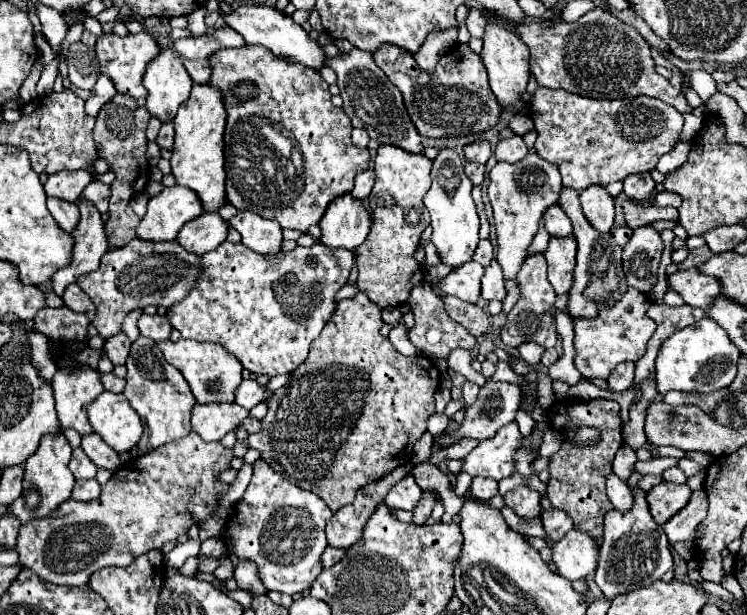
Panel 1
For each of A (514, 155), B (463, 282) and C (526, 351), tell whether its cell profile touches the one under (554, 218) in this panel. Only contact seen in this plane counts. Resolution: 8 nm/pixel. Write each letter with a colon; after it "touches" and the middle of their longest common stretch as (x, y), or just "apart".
A: apart
B: apart
C: apart

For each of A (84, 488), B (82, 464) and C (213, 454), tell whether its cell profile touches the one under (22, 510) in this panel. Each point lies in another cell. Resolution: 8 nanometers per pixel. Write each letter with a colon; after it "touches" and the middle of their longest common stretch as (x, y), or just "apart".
A: touches (72, 488)
B: touches (69, 467)
C: touches (46, 516)

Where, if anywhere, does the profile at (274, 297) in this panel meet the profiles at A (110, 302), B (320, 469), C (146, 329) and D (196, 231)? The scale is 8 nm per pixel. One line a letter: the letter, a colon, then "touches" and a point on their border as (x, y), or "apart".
A: touches (192, 286)
B: touches (316, 338)
C: touches (170, 320)
D: touches (214, 248)

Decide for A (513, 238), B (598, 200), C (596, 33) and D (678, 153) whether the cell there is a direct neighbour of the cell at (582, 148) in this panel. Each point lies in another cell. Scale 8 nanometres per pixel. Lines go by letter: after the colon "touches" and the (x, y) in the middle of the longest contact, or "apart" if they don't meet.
A: touches (553, 164)
B: touches (591, 185)
C: touches (615, 98)
D: touches (665, 153)

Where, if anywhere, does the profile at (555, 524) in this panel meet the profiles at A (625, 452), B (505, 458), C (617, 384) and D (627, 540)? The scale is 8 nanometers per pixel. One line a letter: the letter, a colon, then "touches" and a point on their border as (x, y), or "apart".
A: apart
B: apart
C: apart
D: apart

